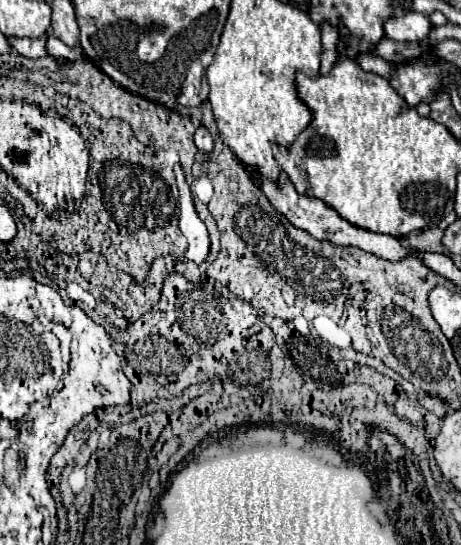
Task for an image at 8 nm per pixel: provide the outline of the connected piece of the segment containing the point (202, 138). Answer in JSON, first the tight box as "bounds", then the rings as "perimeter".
{"bounds":[194,125,214,153],"perimeter":[[[200,125],[200,127],[196,129],[196,133],[194,133],[194,143],[196,143],[196,147],[198,147],[200,151],[204,151],[204,153],[210,153],[210,151],[214,149],[212,135],[210,135],[210,131],[208,131],[204,125]]]}

